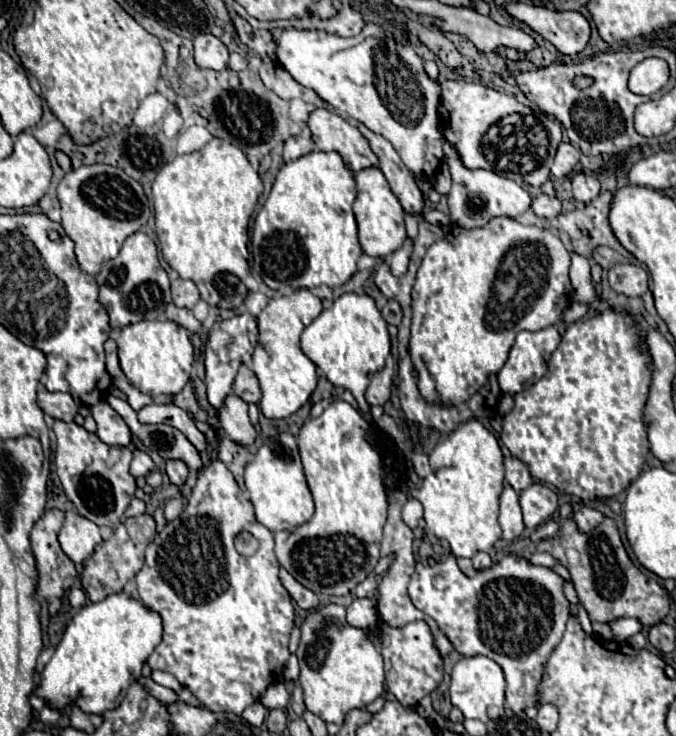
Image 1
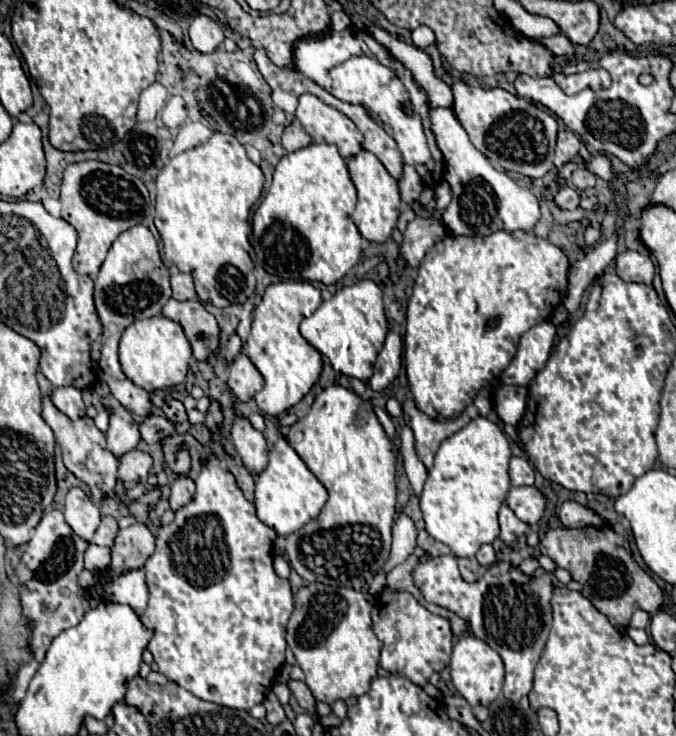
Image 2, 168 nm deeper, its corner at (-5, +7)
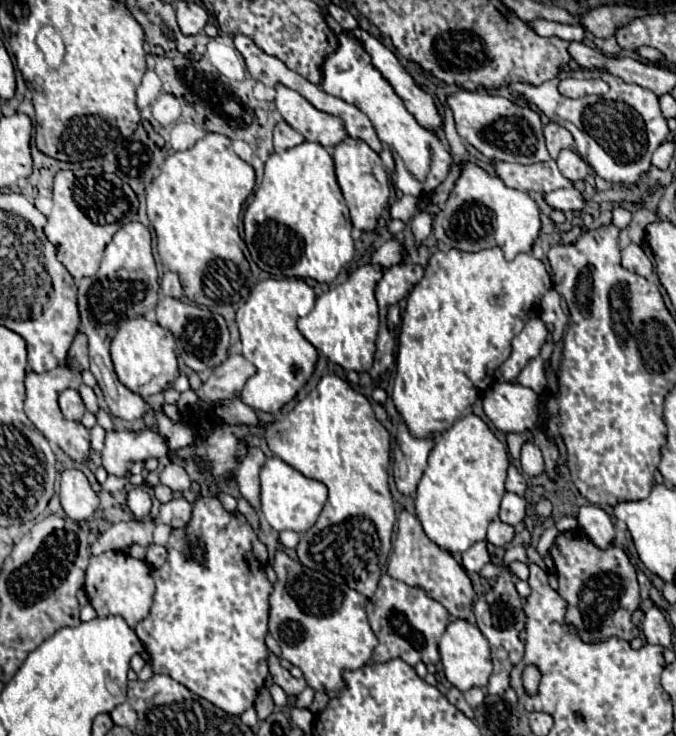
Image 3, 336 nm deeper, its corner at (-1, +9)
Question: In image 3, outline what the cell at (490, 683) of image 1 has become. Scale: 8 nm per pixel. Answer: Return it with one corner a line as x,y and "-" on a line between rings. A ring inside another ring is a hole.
467,620
451,622
439,642
439,654
441,654
445,676
457,690
467,692
475,686
479,686
479,688
487,686
491,672
493,672
491,650
489,650
489,642
485,640
485,636
481,634
481,630
475,624
469,624

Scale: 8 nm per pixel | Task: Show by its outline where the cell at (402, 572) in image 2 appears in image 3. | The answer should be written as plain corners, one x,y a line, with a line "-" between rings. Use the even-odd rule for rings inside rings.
403,510
397,516
397,525
397,538
393,544
393,552
389,556
387,574
409,586
423,588
427,592
427,596
437,600
439,604
443,604
453,618
467,618
471,612
475,592
473,592
473,586
471,586
471,580
469,580
465,568
449,552
435,548
435,544
431,544
427,540
415,515

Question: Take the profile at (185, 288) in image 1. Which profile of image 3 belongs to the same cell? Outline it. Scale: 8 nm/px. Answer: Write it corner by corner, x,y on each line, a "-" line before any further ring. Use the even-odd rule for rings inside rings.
165,270
163,280
161,280
161,292
163,292
163,296
171,296
171,298
181,298
183,296
183,288
181,288
179,276
175,272

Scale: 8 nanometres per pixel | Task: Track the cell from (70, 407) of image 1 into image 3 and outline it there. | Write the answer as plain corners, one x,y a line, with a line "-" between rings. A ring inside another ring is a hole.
63,390
59,394
59,406
67,420
81,420
85,412
85,404
81,404
81,396
77,390

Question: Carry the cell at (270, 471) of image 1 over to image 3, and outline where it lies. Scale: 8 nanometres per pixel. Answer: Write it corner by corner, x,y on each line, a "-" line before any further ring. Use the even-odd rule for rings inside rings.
271,456
265,460
261,468
261,514
271,528
275,528
277,532
281,530
293,530
297,534
307,532
315,524
325,500
327,488
321,482
303,476
299,470
283,462
279,456

